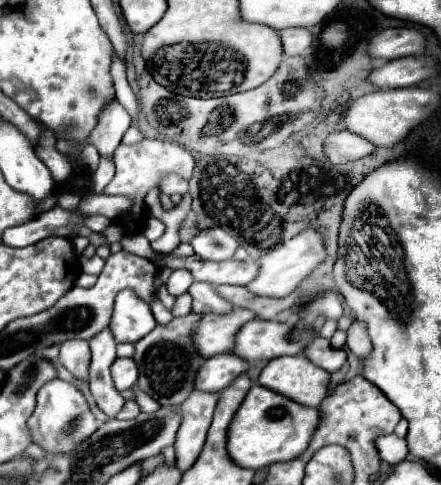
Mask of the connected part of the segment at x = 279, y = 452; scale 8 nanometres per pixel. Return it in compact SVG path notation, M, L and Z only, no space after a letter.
M252 385L244 403L236 411L228 431L228 453L240 467L262 469L300 457L320 423L320 409L298 405L296 401L262 385Z

